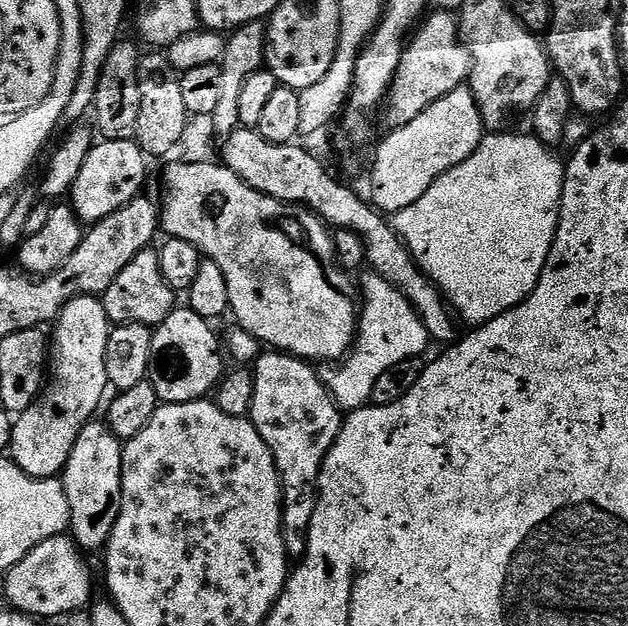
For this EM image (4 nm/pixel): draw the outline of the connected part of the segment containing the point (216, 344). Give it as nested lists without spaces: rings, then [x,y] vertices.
[[[180,305],[154,328],[147,382],[154,385],[154,393],[161,404],[193,403],[195,399],[205,398],[219,384],[226,371],[225,356],[221,336],[219,339],[212,327],[209,320],[198,317],[191,307]]]

